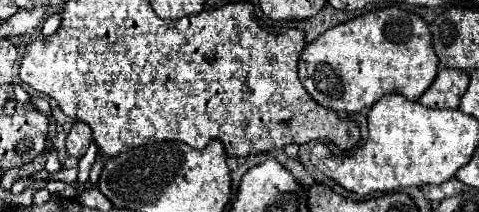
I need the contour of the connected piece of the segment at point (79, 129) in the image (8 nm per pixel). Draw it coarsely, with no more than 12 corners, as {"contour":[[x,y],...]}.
{"contour":[[73,123],[67,153],[81,159],[91,145],[87,123]]}

